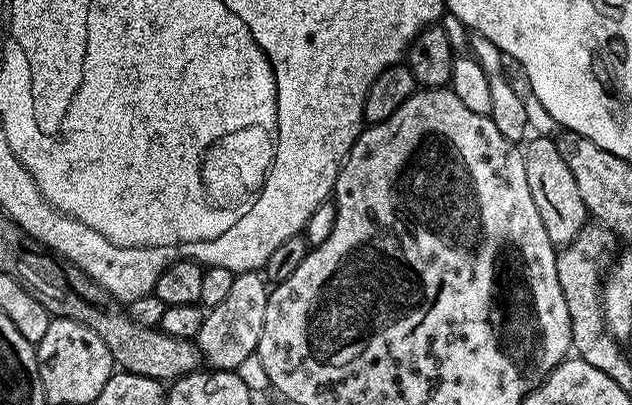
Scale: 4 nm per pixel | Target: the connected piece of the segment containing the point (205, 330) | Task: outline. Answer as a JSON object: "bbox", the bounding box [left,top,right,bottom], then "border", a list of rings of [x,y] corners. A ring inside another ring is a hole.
{"bbox":[195,271,269,372],"border":[[[248,271],[238,274],[229,295],[221,304],[211,307],[205,313],[202,328],[199,329],[195,342],[209,369],[234,372],[241,369],[240,366],[255,355],[262,336],[269,293],[269,287],[259,273]]]}

